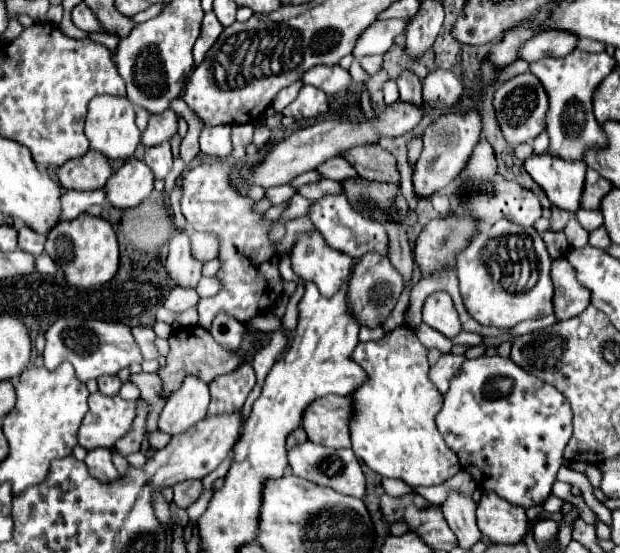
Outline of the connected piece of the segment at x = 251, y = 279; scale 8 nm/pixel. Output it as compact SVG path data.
M238 124L232 126L232 152L226 158L220 158L216 162L200 164L196 168L186 170L186 188L182 194L182 214L188 220L188 224L198 232L208 232L218 238L218 260L220 270L216 278L220 280L222 288L218 294L210 298L200 298L198 302L198 326L210 328L212 320L222 312L236 320L246 320L256 316L258 312L268 310L278 302L282 296L282 276L278 270L278 264L284 254L290 254L292 246L296 244L300 234L314 232L314 224L308 216L294 218L286 222L286 236L280 242L272 242L268 238L270 228L274 226L274 220L264 218L262 214L254 212L256 202L250 196L242 196L238 190L234 190L230 182L230 172L244 164L246 158L246 146L252 142L254 126L252 124Z

